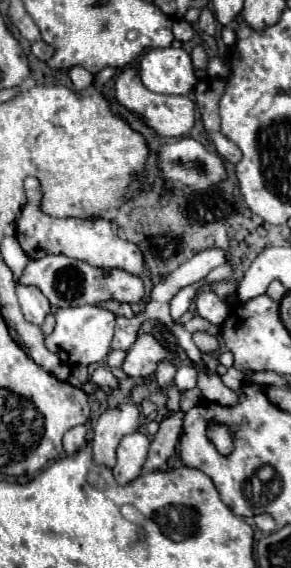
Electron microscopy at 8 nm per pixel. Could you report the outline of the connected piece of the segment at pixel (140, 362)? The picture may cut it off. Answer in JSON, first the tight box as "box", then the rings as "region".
{"box":[121,333,177,379],"region":[[[143,333],[127,351],[127,357],[121,369],[125,371],[125,375],[133,379],[149,379],[151,375],[155,375],[161,361],[175,363],[175,359],[177,359],[177,353],[171,347],[163,345],[151,333]]]}

